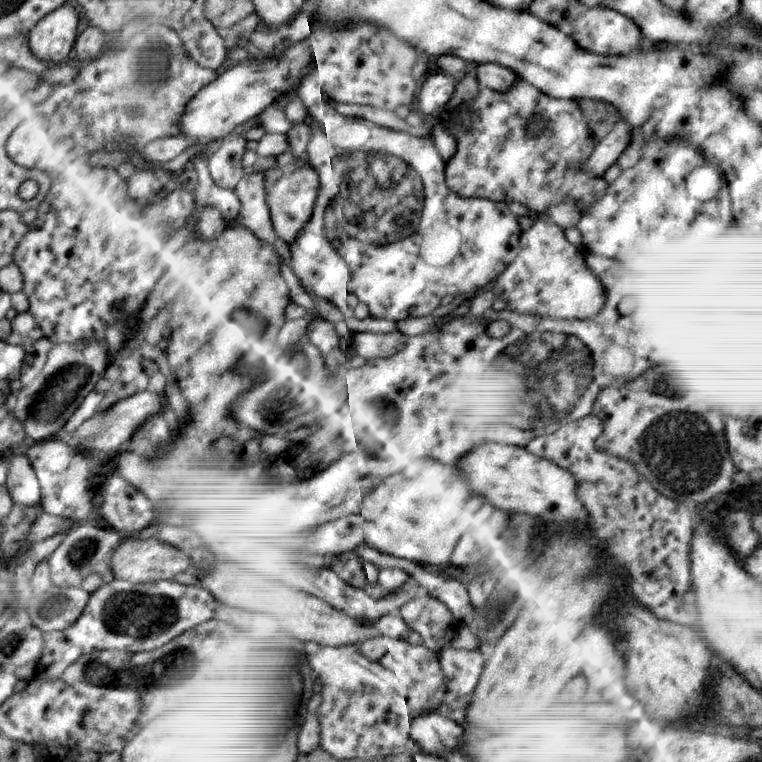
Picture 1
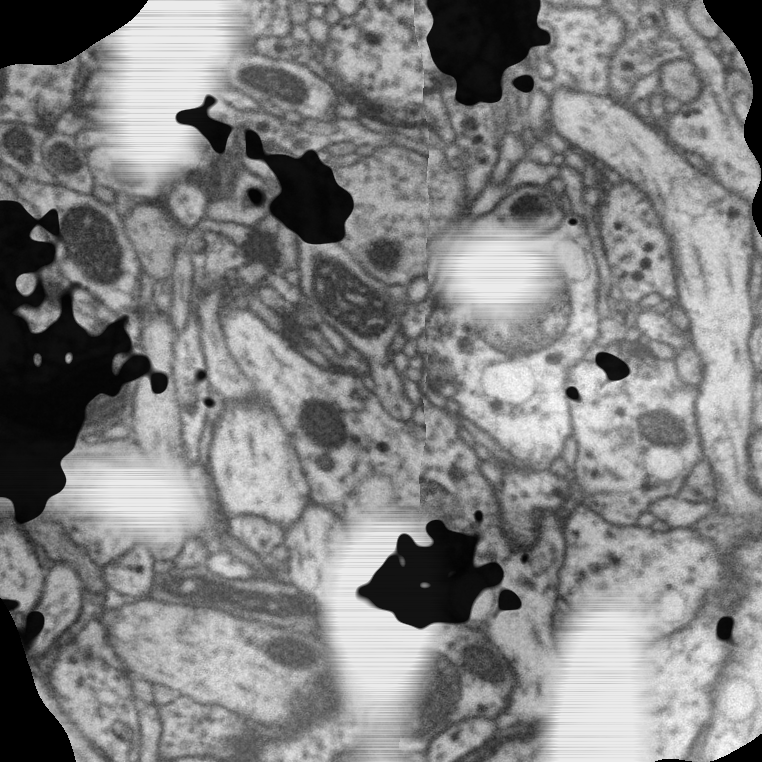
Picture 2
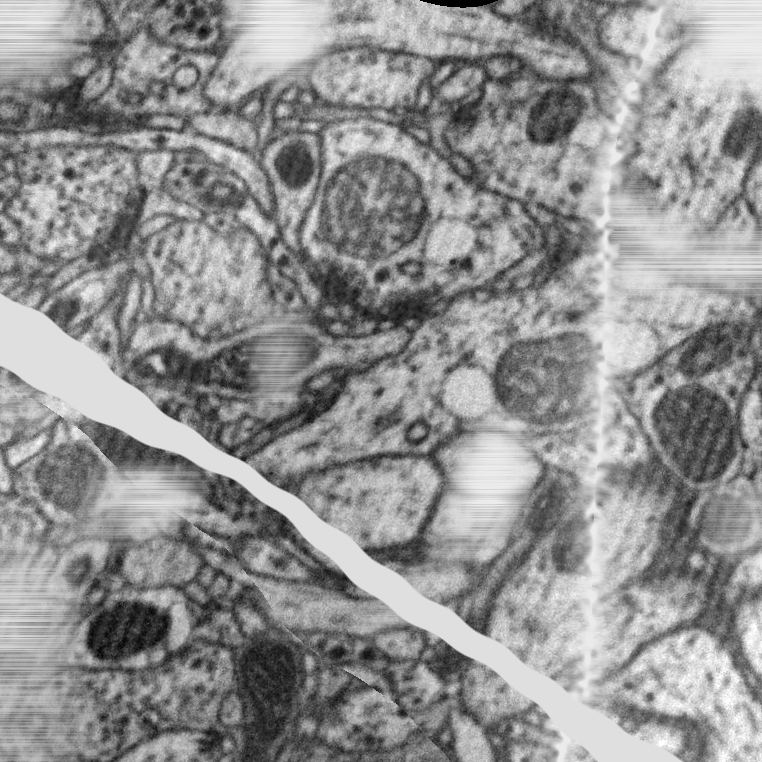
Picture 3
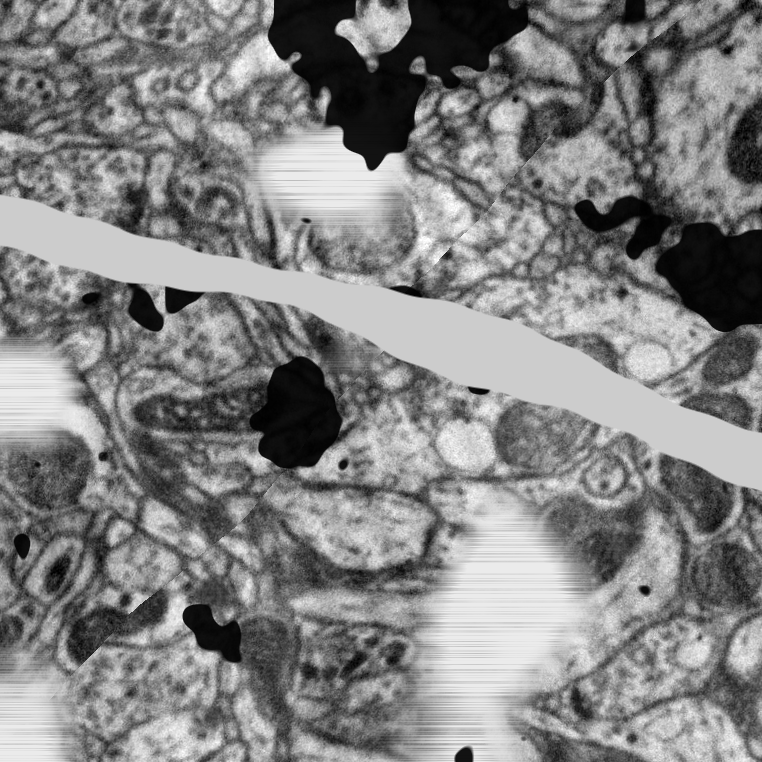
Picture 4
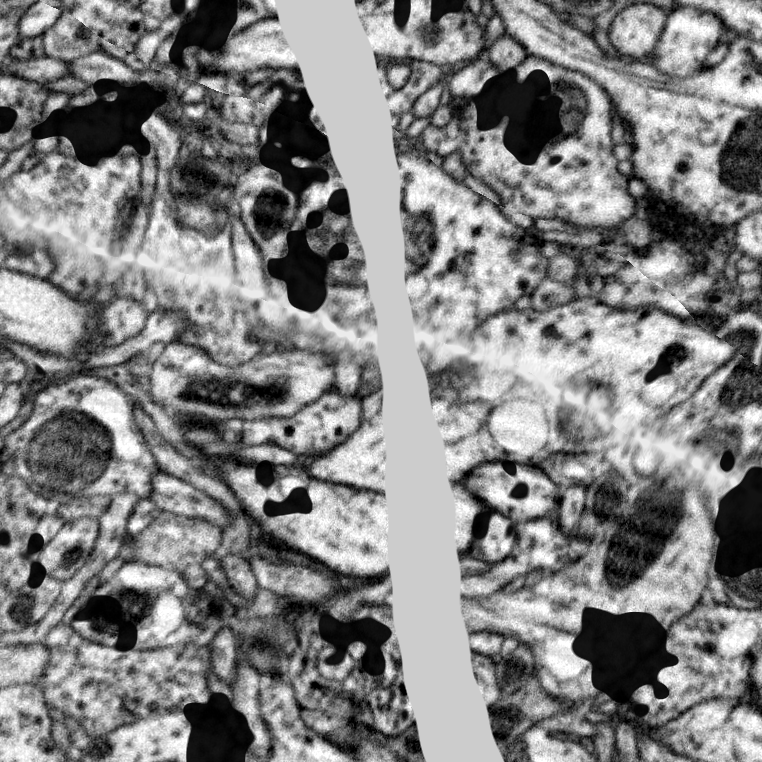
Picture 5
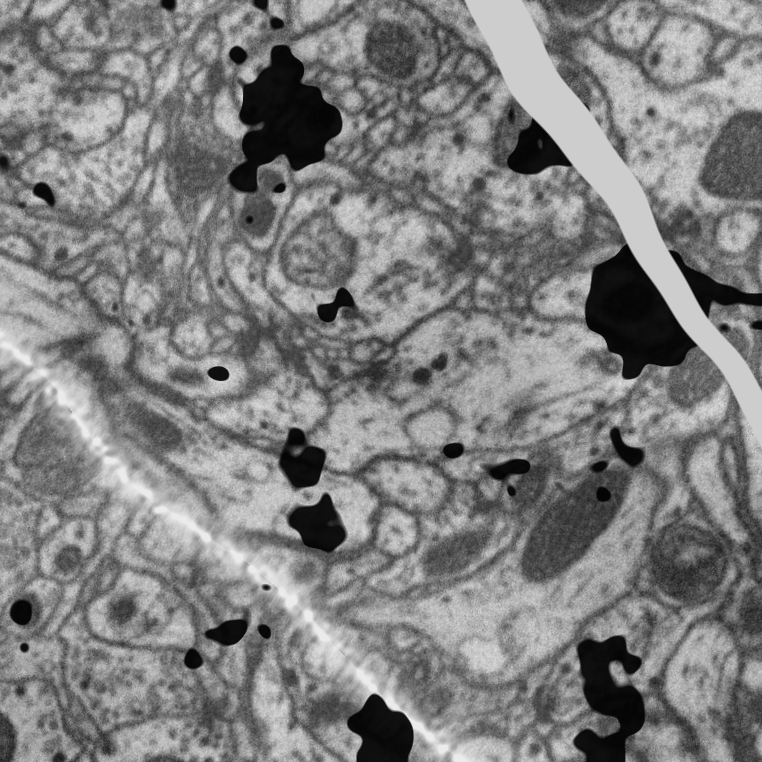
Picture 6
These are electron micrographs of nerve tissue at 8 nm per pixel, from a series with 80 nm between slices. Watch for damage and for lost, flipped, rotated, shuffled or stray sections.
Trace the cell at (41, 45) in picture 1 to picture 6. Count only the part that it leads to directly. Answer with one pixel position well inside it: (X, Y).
(52, 1)

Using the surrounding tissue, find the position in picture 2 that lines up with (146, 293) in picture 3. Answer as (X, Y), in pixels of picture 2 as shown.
(347, 156)

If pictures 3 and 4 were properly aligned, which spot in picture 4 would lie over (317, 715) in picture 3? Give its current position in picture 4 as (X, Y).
(319, 685)

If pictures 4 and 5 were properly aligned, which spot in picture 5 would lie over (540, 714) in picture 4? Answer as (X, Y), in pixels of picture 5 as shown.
(584, 724)

